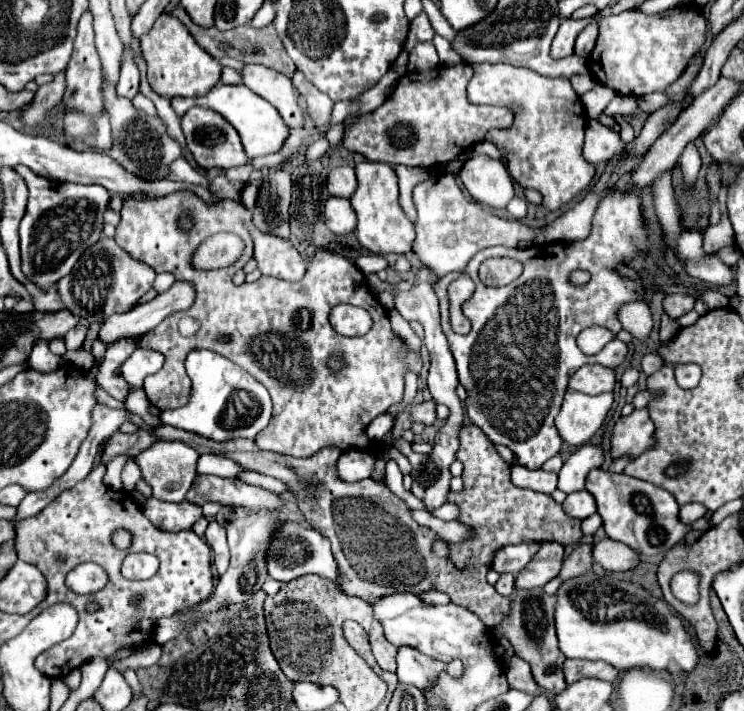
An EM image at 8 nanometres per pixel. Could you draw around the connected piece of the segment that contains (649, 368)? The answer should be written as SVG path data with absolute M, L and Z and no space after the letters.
M647 354L647 356L643 358L643 362L641 362L641 368L643 368L643 372L645 372L647 376L651 376L651 374L657 372L663 364L665 364L665 360L659 358L657 354Z

